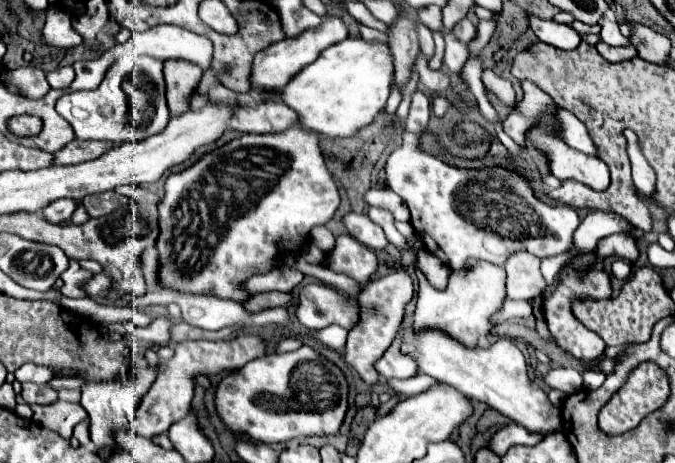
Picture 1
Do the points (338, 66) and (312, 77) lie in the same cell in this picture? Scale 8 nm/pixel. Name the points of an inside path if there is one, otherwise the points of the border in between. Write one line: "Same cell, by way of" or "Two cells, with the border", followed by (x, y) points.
Same cell, by way of (327, 75)

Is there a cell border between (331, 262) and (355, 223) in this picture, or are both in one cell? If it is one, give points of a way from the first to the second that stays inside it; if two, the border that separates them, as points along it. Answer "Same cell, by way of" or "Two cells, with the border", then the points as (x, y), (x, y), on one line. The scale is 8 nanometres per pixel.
Two cells, with the border (348, 235), (353, 236), (364, 246), (374, 251)

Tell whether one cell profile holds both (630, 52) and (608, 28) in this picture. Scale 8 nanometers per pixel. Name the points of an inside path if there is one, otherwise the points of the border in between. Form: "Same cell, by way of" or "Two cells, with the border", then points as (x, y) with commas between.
Two cells, with the border (601, 41), (613, 47), (626, 47), (631, 45)

